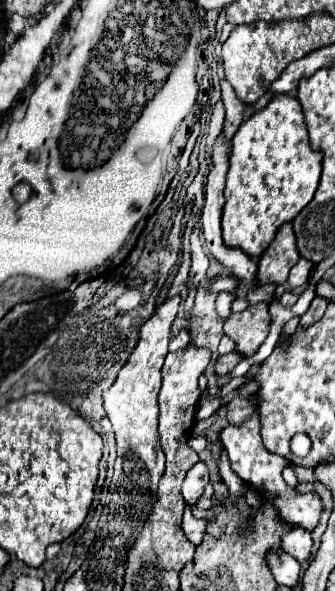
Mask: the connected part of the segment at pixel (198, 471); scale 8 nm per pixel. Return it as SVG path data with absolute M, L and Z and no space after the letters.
M198 461L186 475L184 479L184 485L182 485L182 495L184 495L184 501L188 505L196 503L198 497L202 495L206 483L210 481L210 475L208 475L208 467L204 461Z

